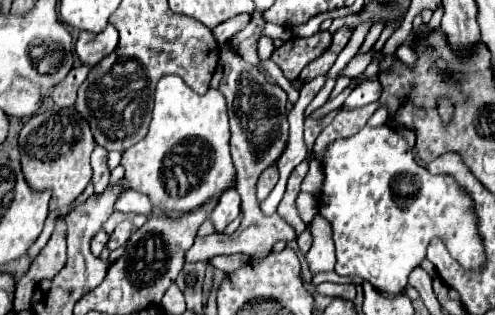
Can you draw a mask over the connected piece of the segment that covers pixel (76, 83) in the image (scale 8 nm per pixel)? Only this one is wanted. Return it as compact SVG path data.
M74 67L58 85L52 87L52 99L58 107L72 107L76 101L76 91L78 87L84 83L86 75L88 75L88 67Z

